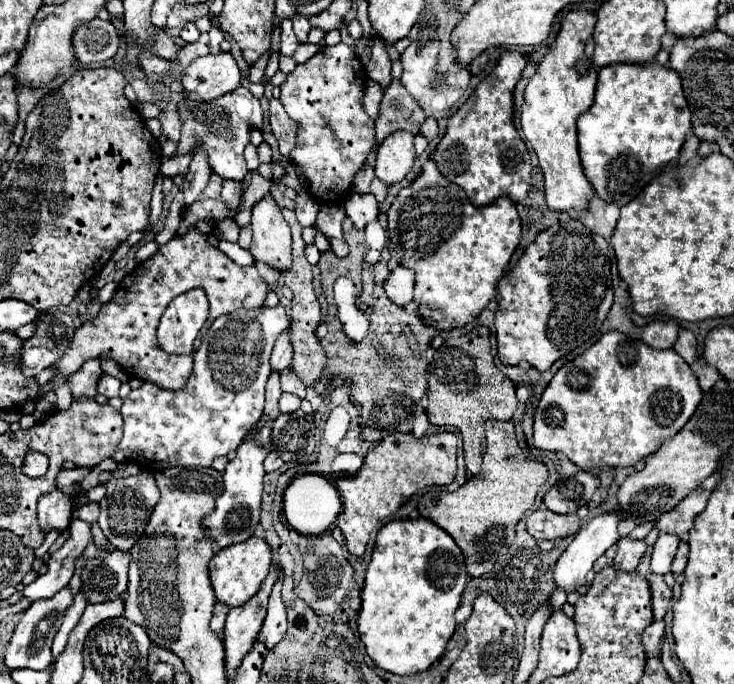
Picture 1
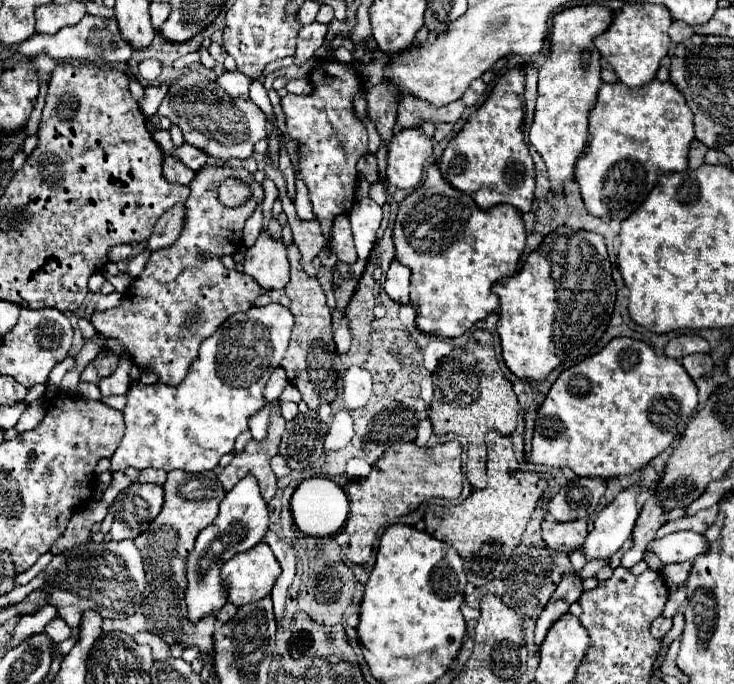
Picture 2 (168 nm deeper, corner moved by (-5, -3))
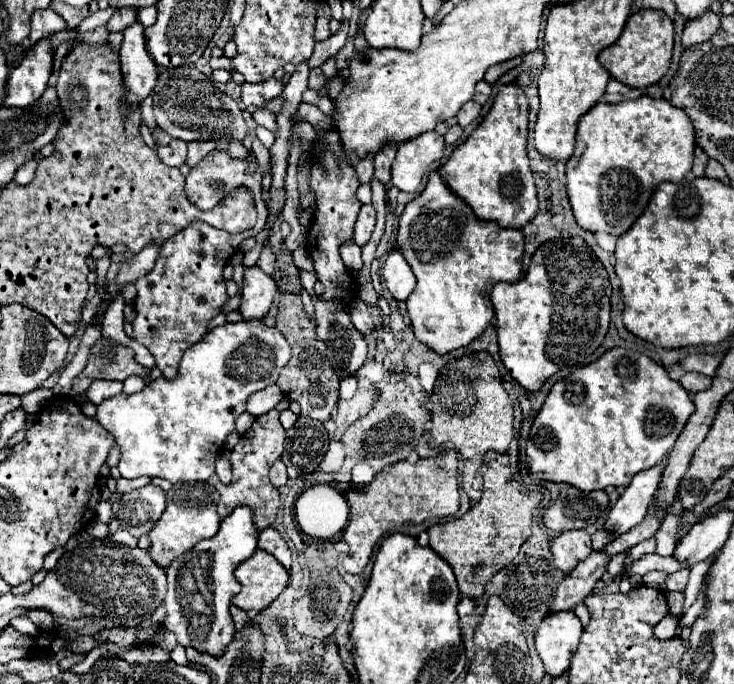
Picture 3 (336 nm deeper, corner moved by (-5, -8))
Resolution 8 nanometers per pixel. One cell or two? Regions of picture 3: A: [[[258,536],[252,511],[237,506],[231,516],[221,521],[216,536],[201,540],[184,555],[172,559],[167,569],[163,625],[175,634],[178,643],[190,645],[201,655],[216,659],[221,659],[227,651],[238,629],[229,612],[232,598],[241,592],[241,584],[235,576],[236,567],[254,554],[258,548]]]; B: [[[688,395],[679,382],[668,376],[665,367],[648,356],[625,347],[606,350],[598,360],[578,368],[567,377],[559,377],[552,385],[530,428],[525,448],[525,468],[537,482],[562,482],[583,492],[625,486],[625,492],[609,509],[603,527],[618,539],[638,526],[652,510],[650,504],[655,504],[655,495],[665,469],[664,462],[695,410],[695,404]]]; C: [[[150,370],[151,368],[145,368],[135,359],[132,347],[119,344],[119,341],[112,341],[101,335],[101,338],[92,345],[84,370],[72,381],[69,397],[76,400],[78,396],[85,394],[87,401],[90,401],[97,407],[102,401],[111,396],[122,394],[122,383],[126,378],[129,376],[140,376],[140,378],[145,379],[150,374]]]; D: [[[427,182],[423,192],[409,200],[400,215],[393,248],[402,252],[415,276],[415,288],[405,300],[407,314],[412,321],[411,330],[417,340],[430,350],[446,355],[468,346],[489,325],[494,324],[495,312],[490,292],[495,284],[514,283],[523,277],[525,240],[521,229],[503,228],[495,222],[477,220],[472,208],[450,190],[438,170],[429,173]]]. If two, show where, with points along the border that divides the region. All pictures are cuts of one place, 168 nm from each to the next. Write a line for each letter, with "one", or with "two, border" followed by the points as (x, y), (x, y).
A: one
B: two, border (663, 463), (660, 462), (639, 471), (629, 481), (627, 487)
C: two, border (122, 382), (113, 379), (94, 379), (88, 385), (85, 393)
D: one

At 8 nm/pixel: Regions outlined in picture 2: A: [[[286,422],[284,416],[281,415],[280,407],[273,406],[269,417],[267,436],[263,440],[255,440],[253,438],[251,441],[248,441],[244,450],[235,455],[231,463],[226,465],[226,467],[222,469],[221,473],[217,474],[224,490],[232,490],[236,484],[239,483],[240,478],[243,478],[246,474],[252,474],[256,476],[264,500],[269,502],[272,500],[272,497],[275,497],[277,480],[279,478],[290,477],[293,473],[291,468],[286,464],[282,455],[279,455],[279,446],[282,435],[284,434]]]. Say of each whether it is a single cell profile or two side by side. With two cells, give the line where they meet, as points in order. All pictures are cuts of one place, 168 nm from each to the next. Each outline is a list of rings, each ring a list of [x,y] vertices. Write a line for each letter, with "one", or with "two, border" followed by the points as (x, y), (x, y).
A: two, border (278, 454), (268, 462), (272, 472), (278, 478)

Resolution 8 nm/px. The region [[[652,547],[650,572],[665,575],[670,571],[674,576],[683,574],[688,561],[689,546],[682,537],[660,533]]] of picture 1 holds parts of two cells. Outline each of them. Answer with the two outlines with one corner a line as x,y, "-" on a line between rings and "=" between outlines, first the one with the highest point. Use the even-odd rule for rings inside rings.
660,533
655,545
652,546
652,557
650,559
650,572
658,575
669,573
671,564
675,558
680,542
683,538
668,533
=
683,539
680,542
677,553
675,554
675,558
671,564
670,573
674,576
682,575
683,571
685,571
686,564
688,561
689,554
689,546
686,541

